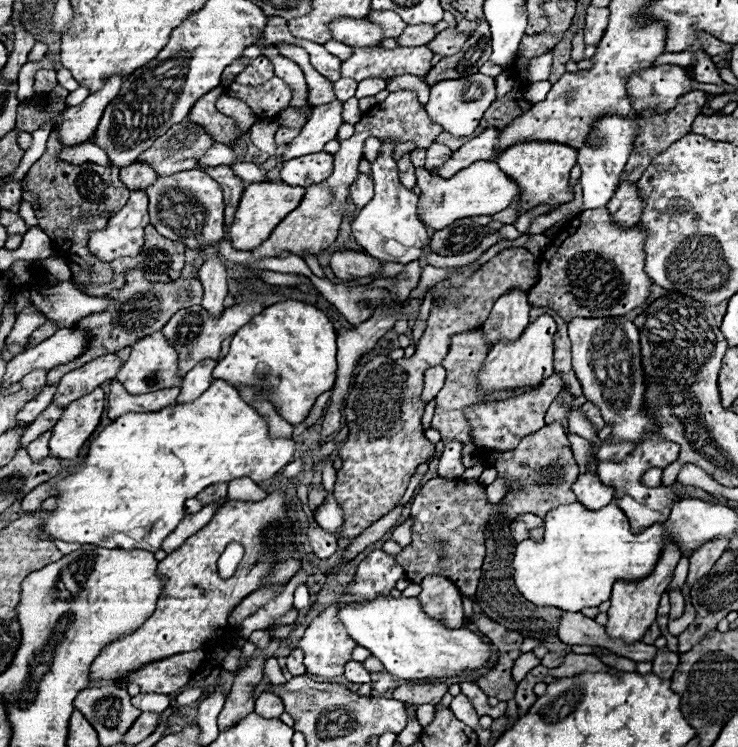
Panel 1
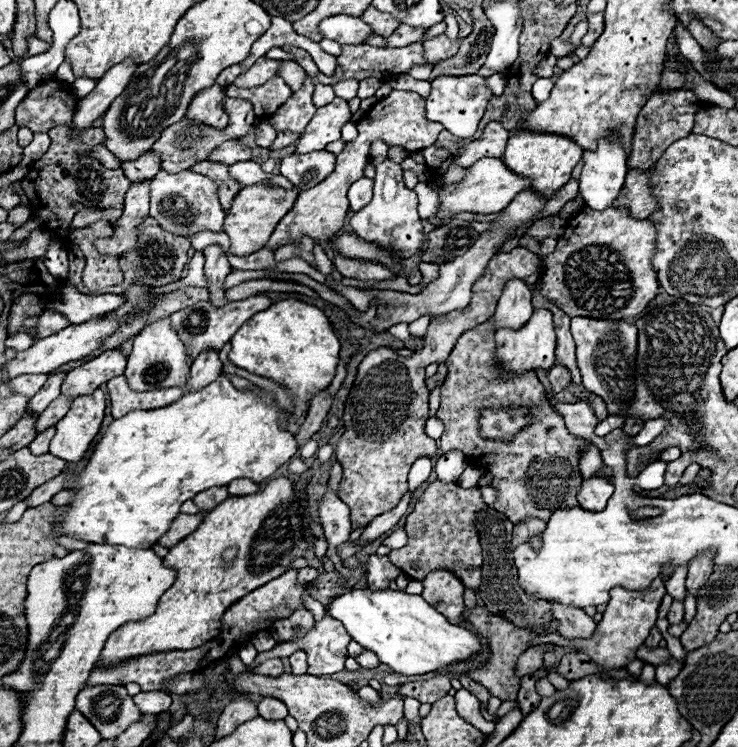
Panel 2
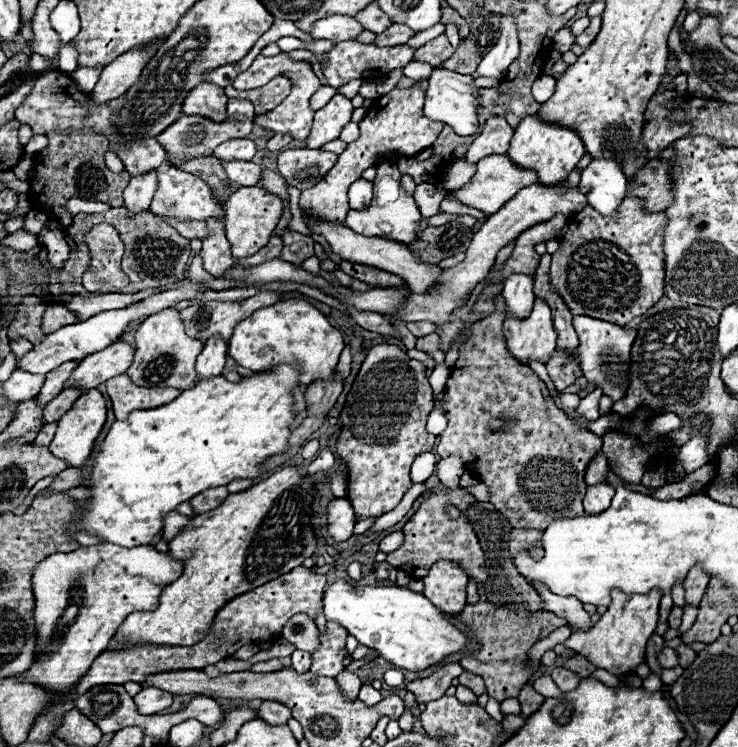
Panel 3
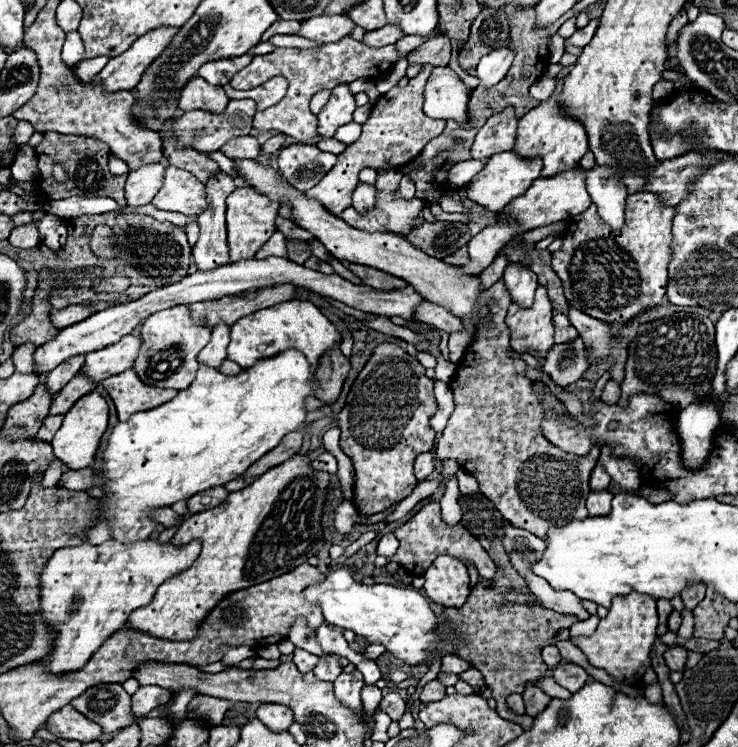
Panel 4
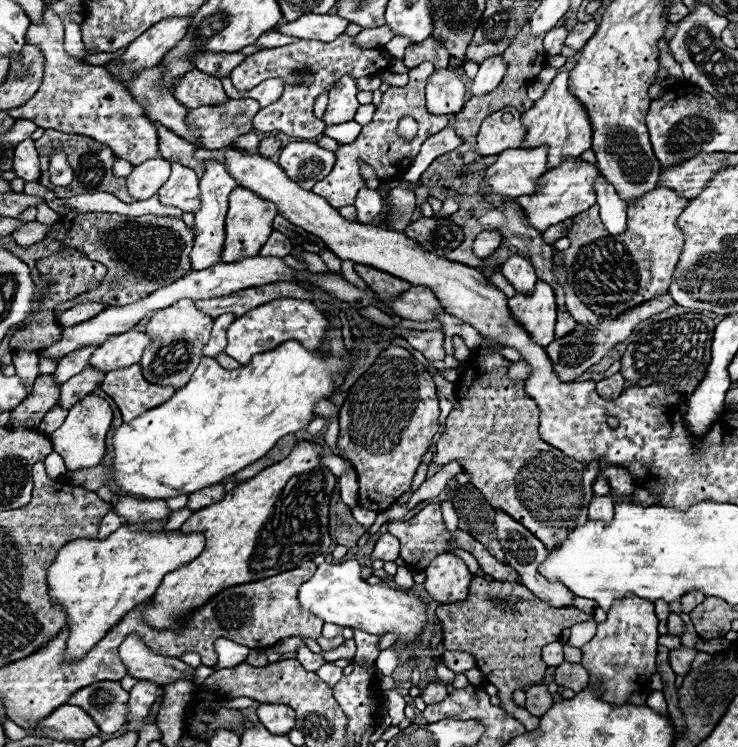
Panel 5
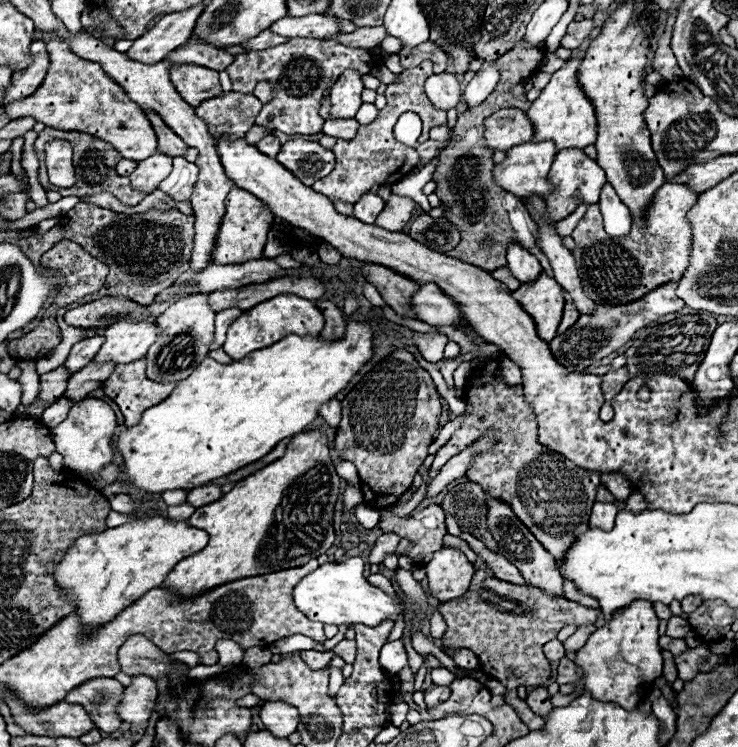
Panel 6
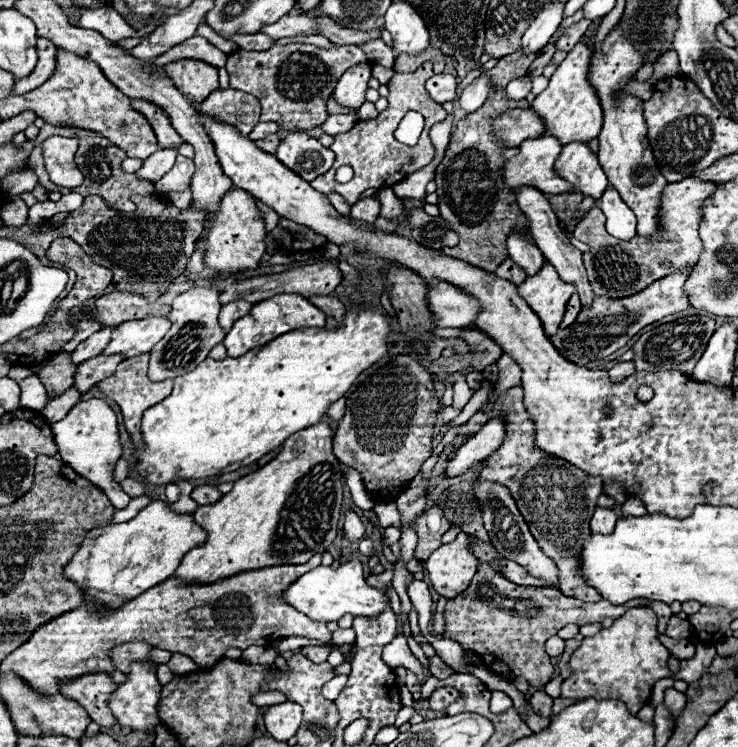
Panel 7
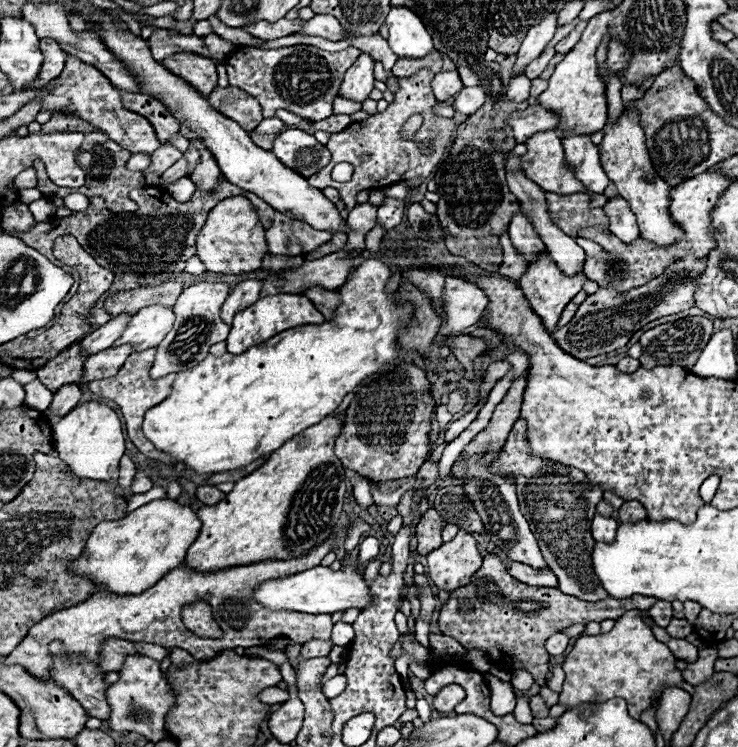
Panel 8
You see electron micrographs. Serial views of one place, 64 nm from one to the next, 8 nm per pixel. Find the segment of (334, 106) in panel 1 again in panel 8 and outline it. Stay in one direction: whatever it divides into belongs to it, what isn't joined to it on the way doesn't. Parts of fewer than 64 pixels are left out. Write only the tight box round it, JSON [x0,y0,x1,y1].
[338,54,374,102]

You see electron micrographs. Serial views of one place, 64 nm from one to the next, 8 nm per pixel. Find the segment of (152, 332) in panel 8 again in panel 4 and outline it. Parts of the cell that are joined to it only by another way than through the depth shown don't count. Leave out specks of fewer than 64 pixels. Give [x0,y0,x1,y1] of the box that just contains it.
[80,334,140,382]

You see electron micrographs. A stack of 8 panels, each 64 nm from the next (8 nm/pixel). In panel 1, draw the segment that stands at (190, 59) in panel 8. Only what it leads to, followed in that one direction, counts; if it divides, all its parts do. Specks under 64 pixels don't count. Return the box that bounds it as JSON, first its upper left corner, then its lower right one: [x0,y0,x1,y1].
[188,86,244,146]

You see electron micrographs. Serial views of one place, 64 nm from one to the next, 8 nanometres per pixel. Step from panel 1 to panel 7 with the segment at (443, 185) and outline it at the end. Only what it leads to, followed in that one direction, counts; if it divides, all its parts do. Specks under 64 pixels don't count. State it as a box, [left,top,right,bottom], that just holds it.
[502,136,570,194]

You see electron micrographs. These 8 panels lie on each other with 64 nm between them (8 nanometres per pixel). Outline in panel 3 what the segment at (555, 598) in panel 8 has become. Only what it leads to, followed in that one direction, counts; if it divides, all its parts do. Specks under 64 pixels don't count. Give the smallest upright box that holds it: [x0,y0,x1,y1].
[454,602,566,702]

